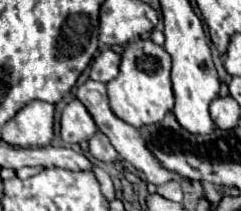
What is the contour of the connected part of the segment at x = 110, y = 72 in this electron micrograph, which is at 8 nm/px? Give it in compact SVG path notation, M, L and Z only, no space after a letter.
M105 50L95 58L89 76L91 76L91 80L109 82L119 74L119 66L121 66L121 52Z

